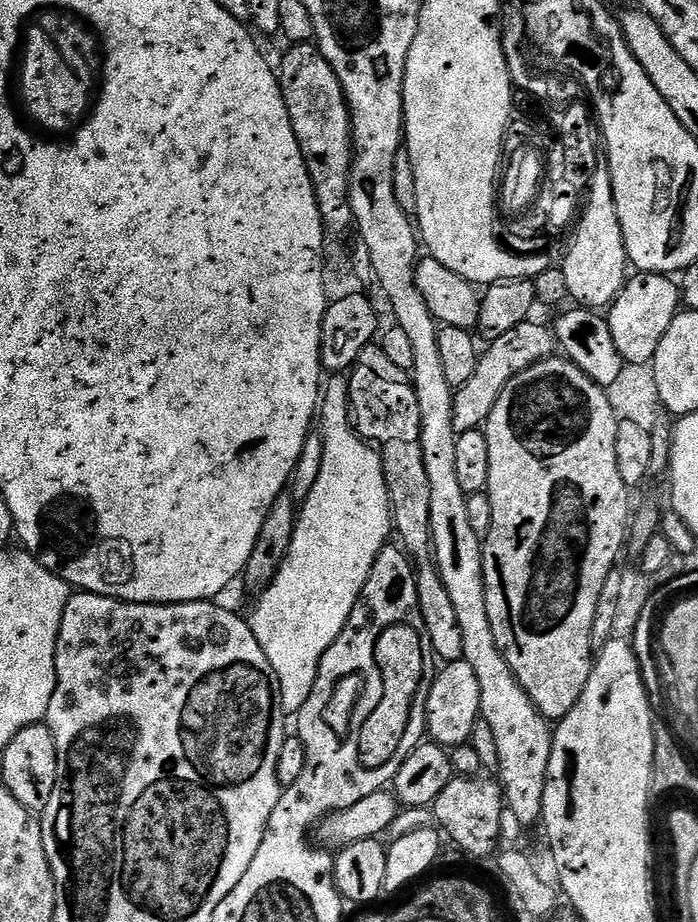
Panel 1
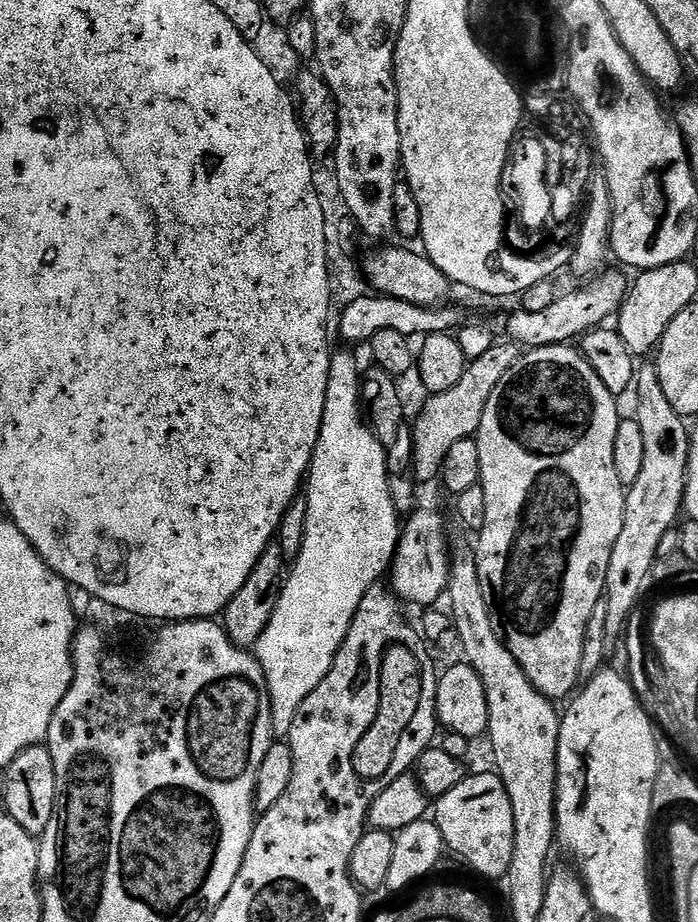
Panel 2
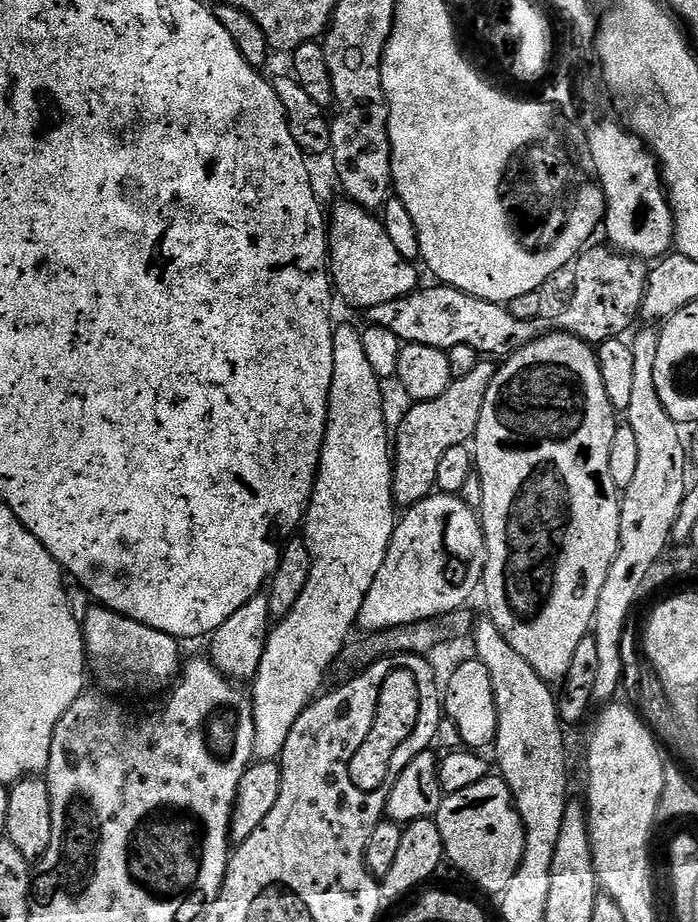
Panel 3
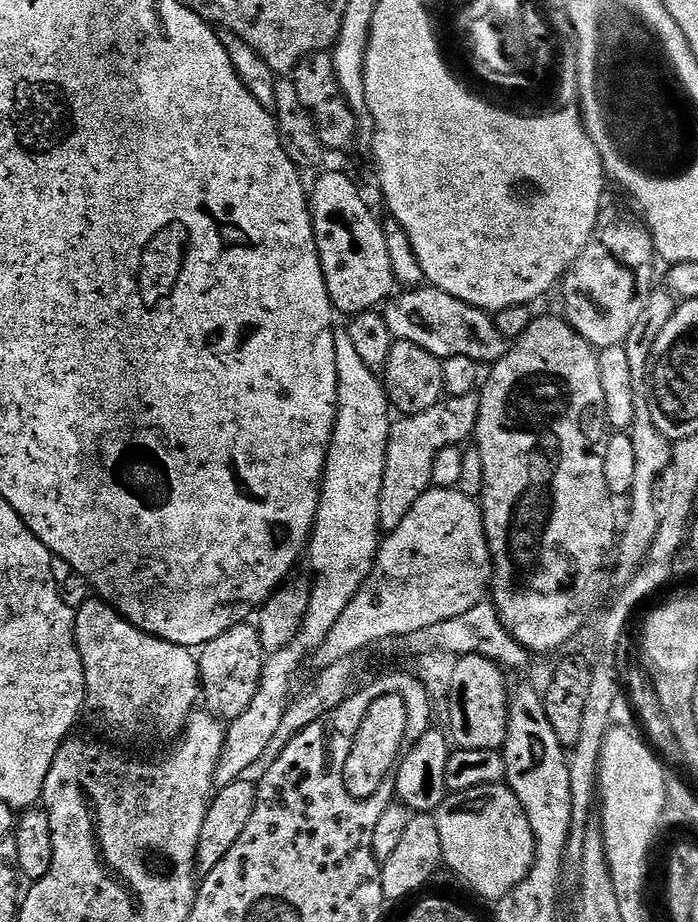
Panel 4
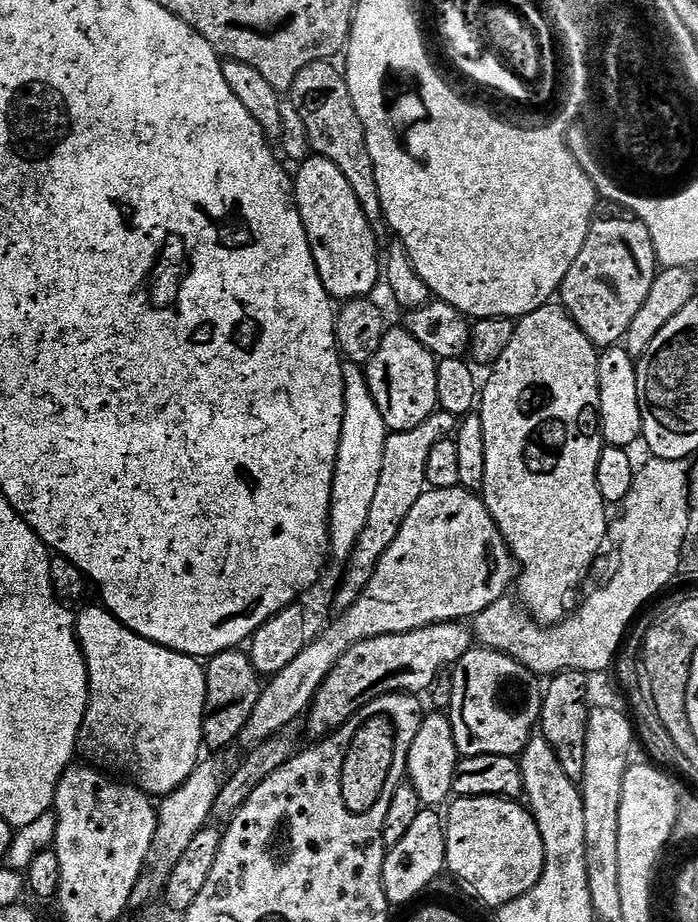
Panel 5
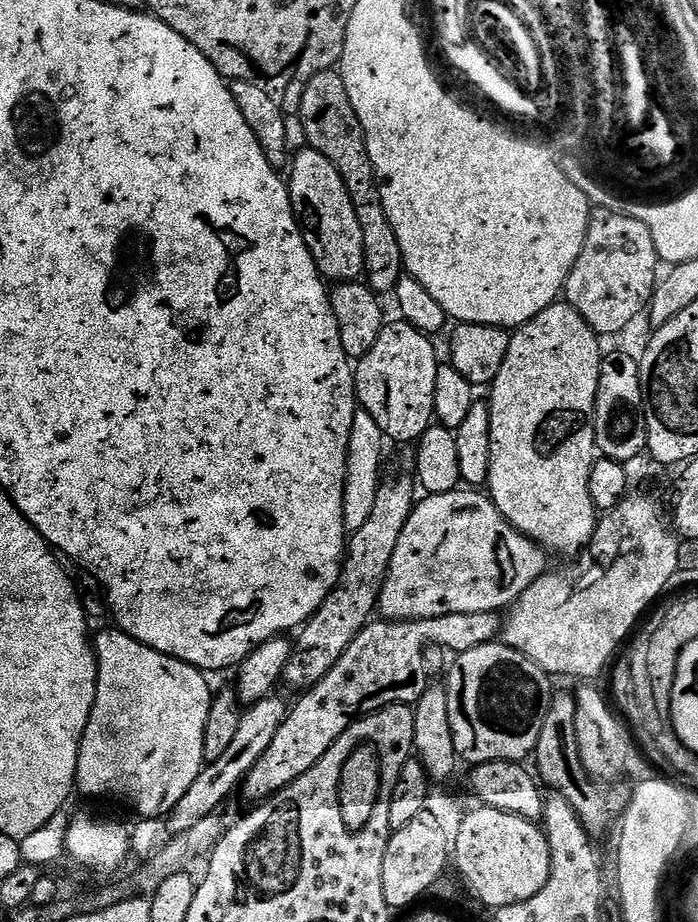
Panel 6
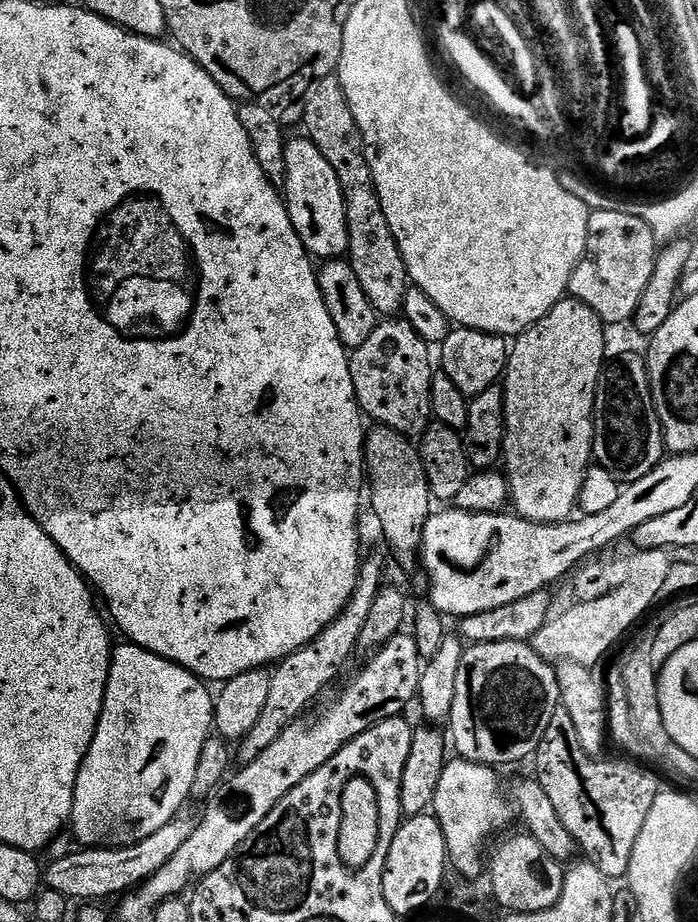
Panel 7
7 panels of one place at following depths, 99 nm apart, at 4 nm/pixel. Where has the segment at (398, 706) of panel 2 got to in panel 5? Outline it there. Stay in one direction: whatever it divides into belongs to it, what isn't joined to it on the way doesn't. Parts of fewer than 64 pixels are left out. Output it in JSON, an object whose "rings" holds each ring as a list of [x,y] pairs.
{"rings":[[[378,712],[378,714],[370,714],[358,734],[354,736],[352,740],[352,746],[348,750],[348,756],[346,756],[346,766],[344,766],[344,778],[342,778],[342,790],[344,790],[344,808],[350,812],[350,814],[368,814],[372,812],[373,808],[376,808],[376,804],[380,803],[381,796],[384,796],[385,788],[388,788],[388,779],[392,774],[392,768],[394,765],[394,758],[396,758],[396,744],[398,744],[398,728],[396,728],[395,717],[390,712]]]}

